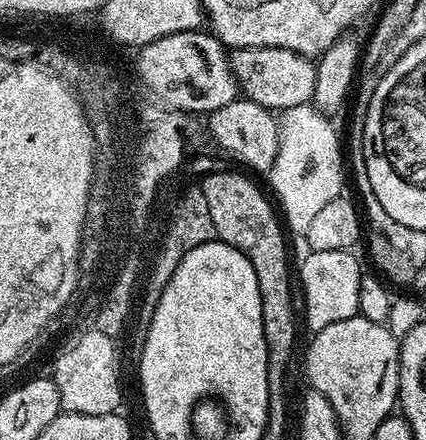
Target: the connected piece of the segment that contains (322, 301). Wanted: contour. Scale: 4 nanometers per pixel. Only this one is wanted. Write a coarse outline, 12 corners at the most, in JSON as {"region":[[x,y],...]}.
{"region":[[352,250],[297,265],[311,331],[358,317],[365,269]]}

